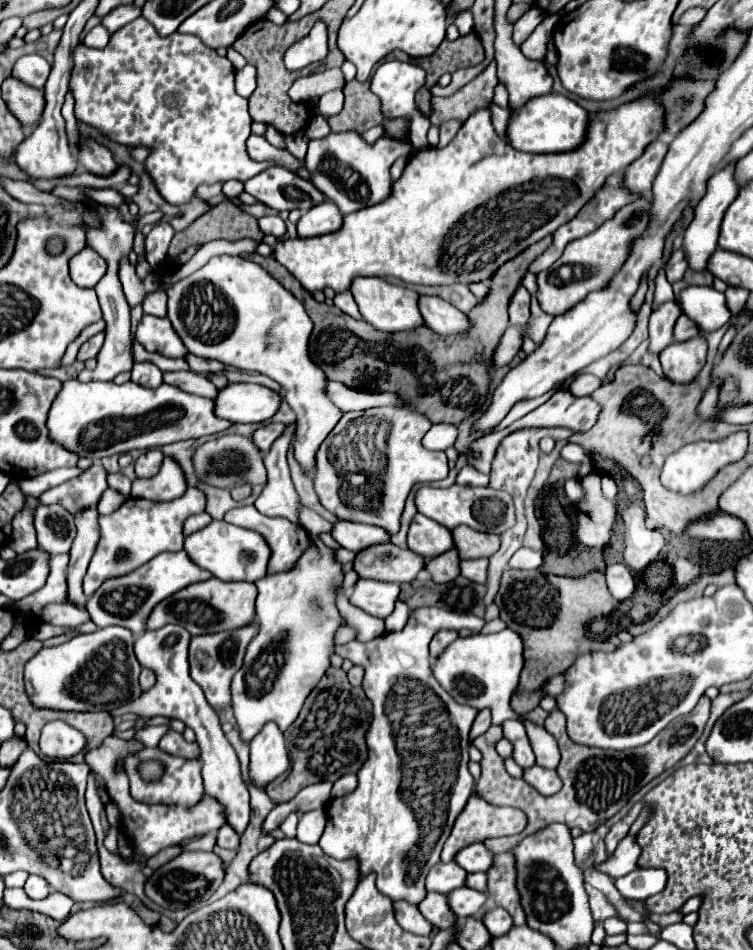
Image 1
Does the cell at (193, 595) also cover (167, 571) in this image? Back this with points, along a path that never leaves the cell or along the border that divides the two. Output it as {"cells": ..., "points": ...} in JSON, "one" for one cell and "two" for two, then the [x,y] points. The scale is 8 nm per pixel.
{"cells":"two","points":[[147,629],[145,623],[148,621],[152,610],[162,600],[173,596],[176,592],[181,592],[190,584],[203,582],[212,577]]}

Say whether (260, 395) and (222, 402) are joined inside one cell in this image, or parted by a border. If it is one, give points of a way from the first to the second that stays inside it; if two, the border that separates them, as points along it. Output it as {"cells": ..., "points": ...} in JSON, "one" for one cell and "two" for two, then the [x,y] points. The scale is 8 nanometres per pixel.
{"cells":"one","points":[[241,399]]}

